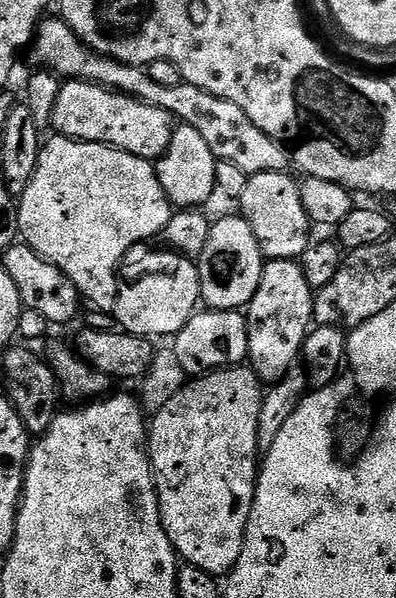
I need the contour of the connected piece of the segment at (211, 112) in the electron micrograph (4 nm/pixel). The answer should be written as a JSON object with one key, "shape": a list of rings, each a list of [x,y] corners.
{"shape":[[[44,16],[39,22],[29,49],[32,59],[39,64],[36,66],[54,73],[60,79],[88,81],[127,97],[135,97],[146,105],[169,111],[176,122],[194,127],[200,132],[205,143],[209,143],[209,151],[213,151],[216,161],[237,163],[237,167],[241,167],[241,171],[245,171],[248,177],[262,173],[288,172],[292,164],[291,154],[280,141],[265,135],[265,131],[261,131],[261,127],[257,127],[257,123],[253,123],[253,119],[249,119],[249,115],[245,115],[245,111],[241,111],[237,103],[229,103],[229,99],[209,95],[209,91],[201,91],[201,87],[186,83],[177,87],[161,87],[161,83],[148,75],[146,68],[122,65],[112,57],[93,51],[69,28],[66,21],[58,16],[51,16]]]}

